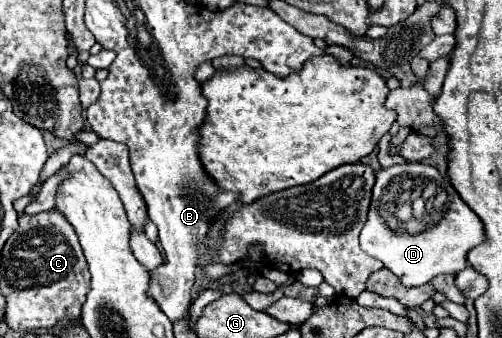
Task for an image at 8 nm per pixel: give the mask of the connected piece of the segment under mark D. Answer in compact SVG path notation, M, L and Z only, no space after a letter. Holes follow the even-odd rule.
M404 162L404 164L396 164L390 168L382 168L376 174L376 184L374 184L374 194L372 194L372 202L370 202L370 210L368 210L368 220L360 232L360 246L366 254L374 256L376 260L380 260L390 272L394 272L400 282L404 282L406 286L422 286L428 284L434 276L438 274L458 274L462 268L468 266L466 262L466 254L482 244L486 240L484 234L484 224L482 220L474 214L468 204L456 194L456 190L452 188L452 184L448 182L448 178L440 176L440 172L434 166L422 164L422 162ZM404 178L428 178L434 180L438 184L438 198L448 198L446 202L442 202L442 218L436 226L420 232L420 234L396 234L388 224L384 224L382 214L380 214L380 200L386 192L394 190L394 184L398 180Z

